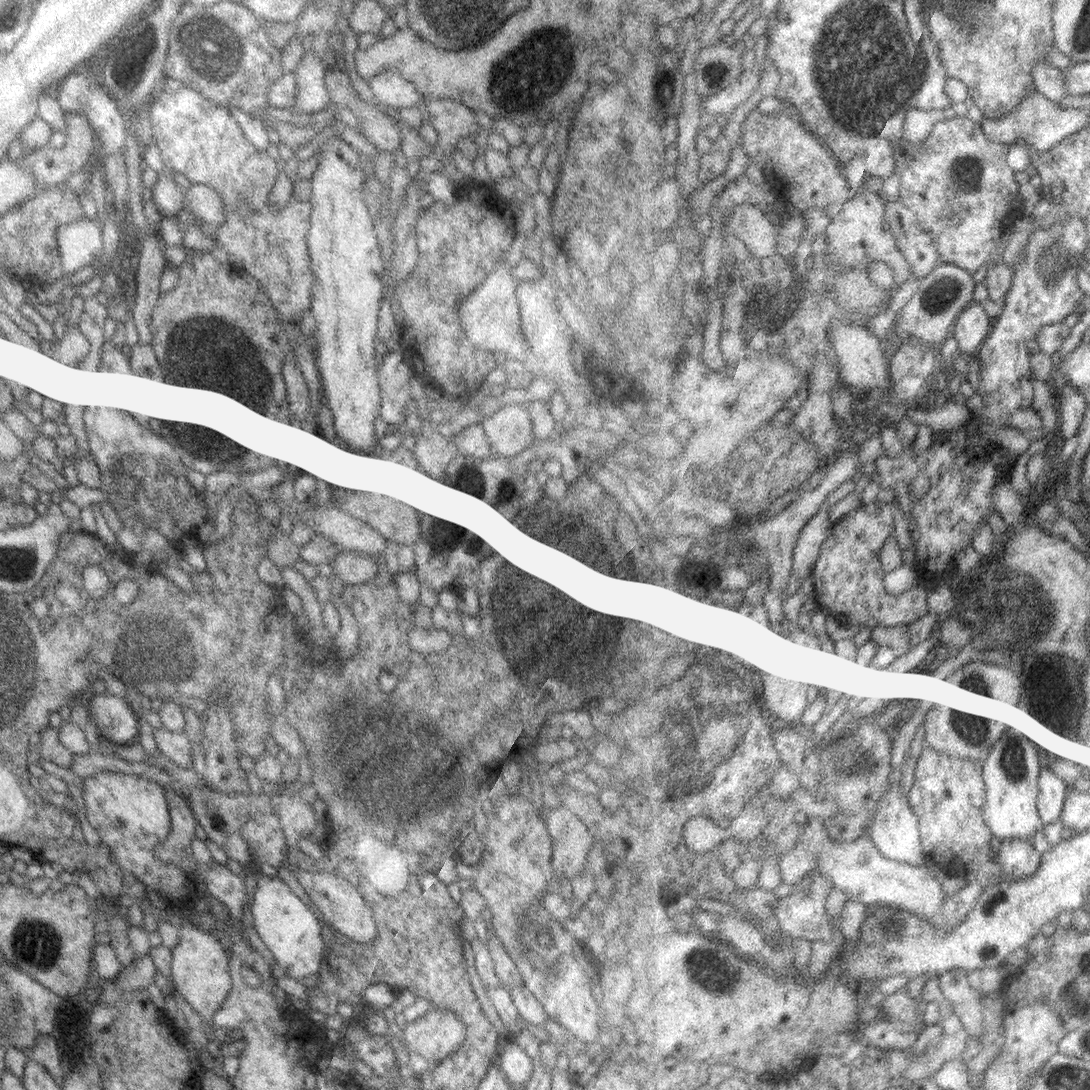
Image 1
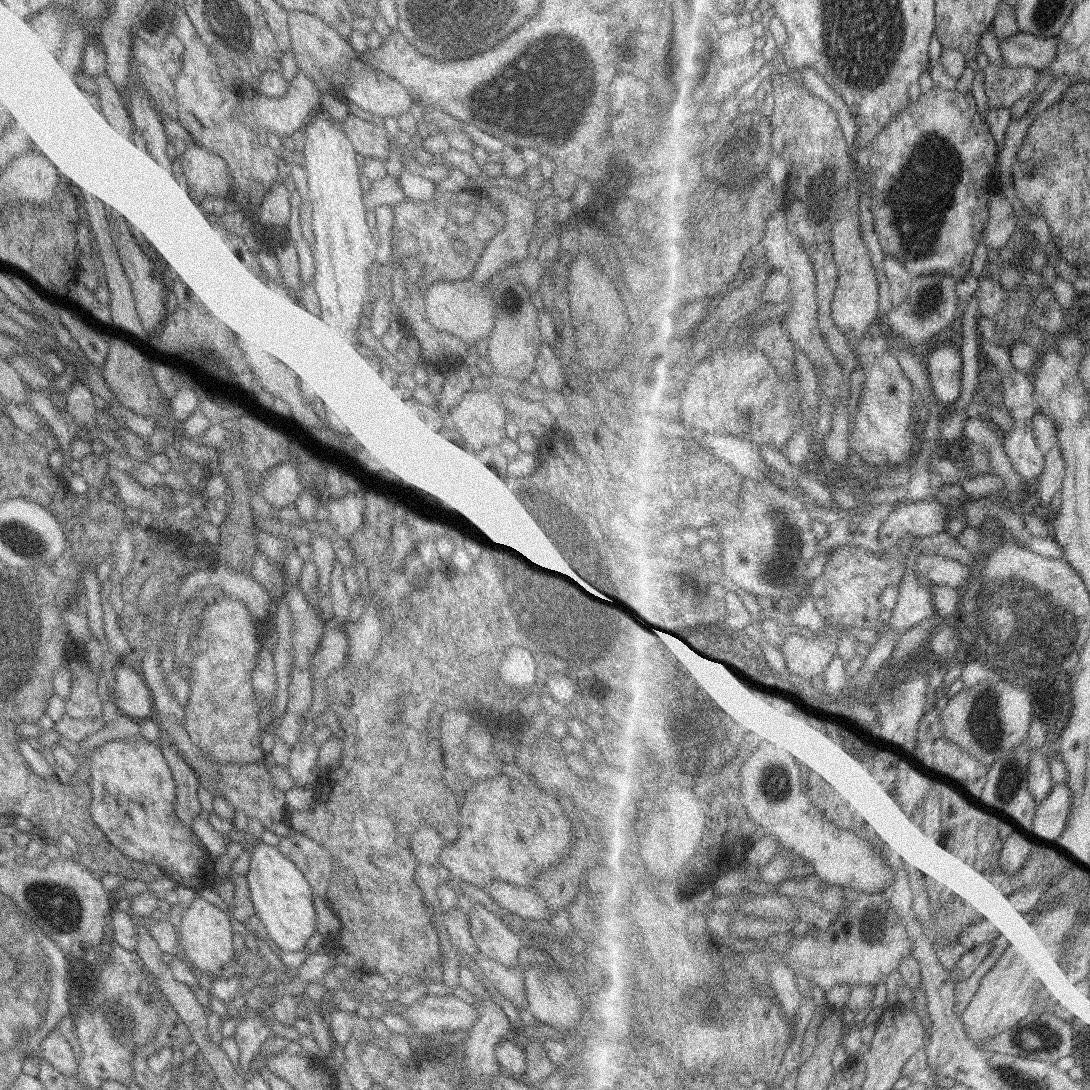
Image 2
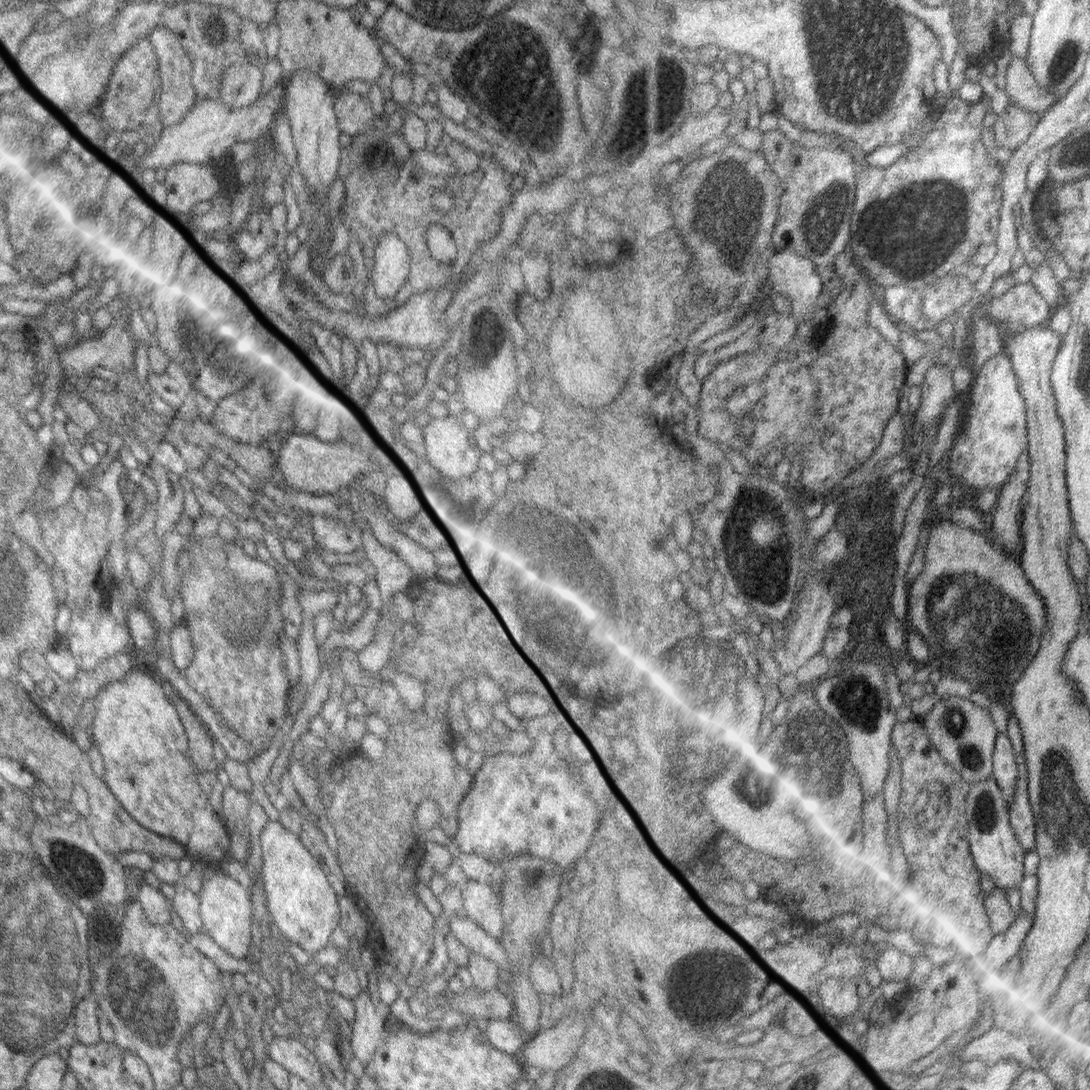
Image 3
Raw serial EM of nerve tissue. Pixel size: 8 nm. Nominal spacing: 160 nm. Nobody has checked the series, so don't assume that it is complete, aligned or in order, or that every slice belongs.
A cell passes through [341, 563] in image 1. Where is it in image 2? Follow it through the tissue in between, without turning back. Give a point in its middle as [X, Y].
[347, 514]

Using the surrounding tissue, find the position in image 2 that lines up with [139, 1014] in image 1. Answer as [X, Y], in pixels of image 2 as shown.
[153, 986]

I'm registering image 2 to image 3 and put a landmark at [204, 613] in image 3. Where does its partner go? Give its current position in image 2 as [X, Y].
[191, 651]

